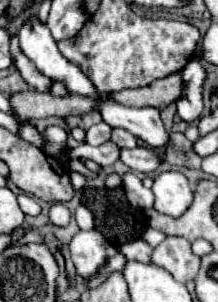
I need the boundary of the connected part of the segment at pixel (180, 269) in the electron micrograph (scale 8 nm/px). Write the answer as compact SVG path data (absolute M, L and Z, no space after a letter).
M167 236L151 256L151 262L165 268L177 282L187 284L199 272L201 258L191 252L189 240L181 236Z

